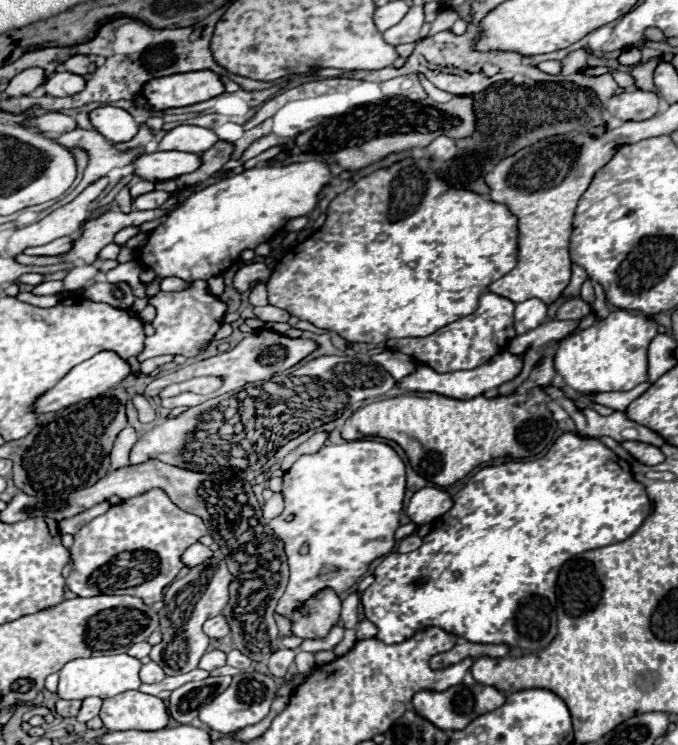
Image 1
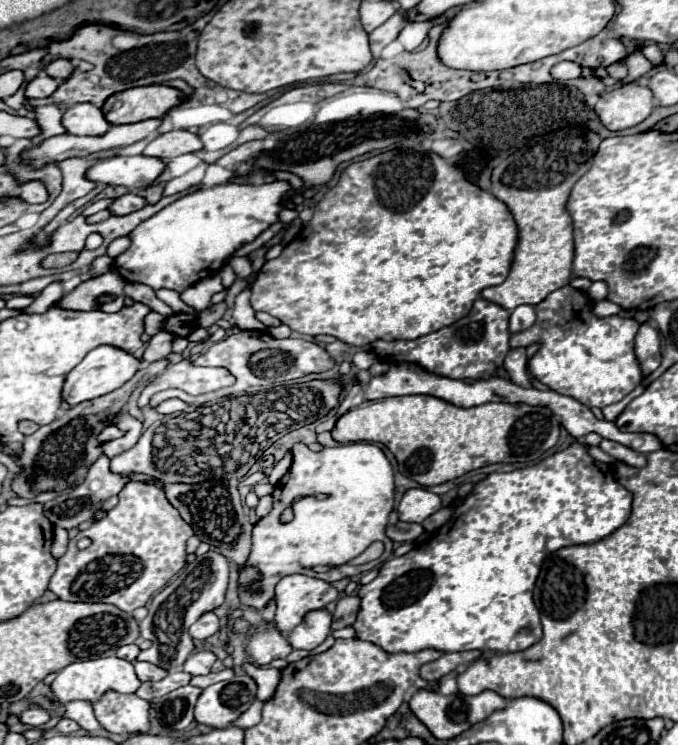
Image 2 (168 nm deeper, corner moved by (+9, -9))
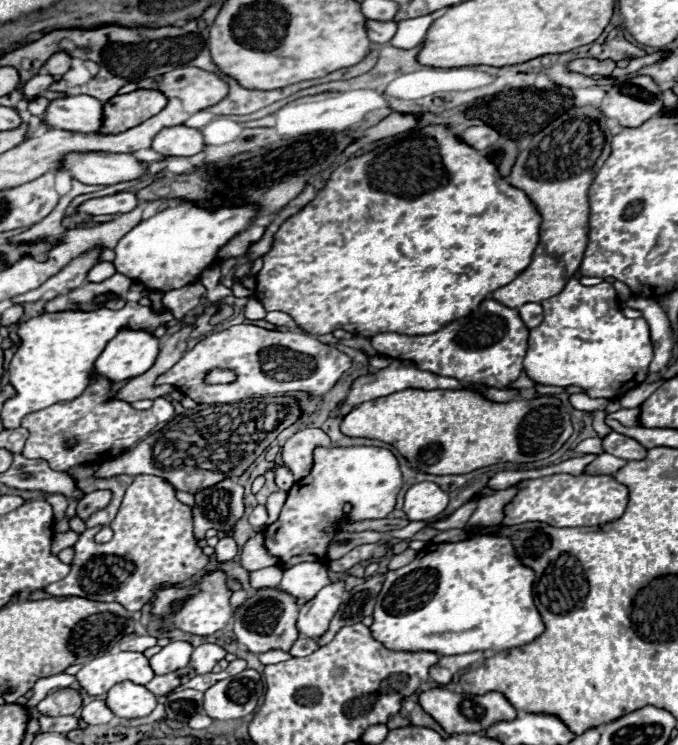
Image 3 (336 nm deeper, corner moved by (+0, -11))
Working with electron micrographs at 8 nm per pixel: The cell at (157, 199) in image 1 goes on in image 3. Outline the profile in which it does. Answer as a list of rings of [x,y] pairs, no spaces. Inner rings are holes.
[[[118,192],[112,196],[104,196],[104,198],[92,198],[88,202],[84,202],[78,212],[86,212],[86,214],[126,214],[132,212],[138,206],[136,194],[134,192]]]

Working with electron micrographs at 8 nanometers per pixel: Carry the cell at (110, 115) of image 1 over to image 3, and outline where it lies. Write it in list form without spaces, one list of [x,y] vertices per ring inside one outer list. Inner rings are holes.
[[[66,96],[50,102],[44,122],[70,132],[100,132],[104,104],[92,96]]]

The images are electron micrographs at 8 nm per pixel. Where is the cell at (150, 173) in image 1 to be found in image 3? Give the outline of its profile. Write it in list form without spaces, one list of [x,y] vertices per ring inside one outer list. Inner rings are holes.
[[[108,152],[68,154],[62,168],[68,170],[72,178],[76,178],[76,180],[80,180],[84,184],[102,184],[102,186],[138,180],[138,178],[142,178],[146,174],[146,164],[140,162],[134,154],[108,154]]]

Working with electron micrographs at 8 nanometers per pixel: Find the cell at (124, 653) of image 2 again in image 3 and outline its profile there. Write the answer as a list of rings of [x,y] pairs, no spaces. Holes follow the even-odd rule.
[[[136,636],[136,638],[128,638],[128,640],[122,640],[118,644],[120,650],[126,650],[126,652],[144,652],[146,648],[152,648],[156,644],[156,638],[154,636]]]

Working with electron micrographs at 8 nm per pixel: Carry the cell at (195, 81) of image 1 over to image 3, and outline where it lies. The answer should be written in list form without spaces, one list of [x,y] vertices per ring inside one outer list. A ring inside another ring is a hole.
[[[134,90],[130,94],[114,96],[104,104],[104,134],[118,134],[126,132],[144,120],[156,116],[164,106],[168,104],[168,98],[160,90]]]

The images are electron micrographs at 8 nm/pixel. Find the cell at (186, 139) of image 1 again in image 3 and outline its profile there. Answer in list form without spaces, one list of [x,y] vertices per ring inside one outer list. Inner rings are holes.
[[[188,126],[164,128],[152,142],[152,148],[162,156],[194,156],[202,152],[204,146],[202,132]]]

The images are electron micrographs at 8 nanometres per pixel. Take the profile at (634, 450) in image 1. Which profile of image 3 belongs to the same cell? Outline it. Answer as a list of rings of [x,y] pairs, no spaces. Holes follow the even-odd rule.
[[[610,432],[604,440],[604,452],[618,456],[622,460],[644,460],[646,450],[632,438],[622,436],[618,432]]]

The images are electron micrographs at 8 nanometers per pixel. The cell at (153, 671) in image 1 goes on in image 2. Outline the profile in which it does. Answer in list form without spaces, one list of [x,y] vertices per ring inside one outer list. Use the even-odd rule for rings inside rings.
[[[135,662],[135,672],[139,676],[141,682],[147,682],[147,680],[159,680],[159,678],[165,678],[167,676],[167,670],[165,668],[159,668],[151,662]]]

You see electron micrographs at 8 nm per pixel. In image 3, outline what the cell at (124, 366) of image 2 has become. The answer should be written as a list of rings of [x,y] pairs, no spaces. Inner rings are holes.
[[[120,330],[94,362],[94,378],[104,376],[112,384],[140,376],[152,368],[158,356],[158,338],[150,332]]]

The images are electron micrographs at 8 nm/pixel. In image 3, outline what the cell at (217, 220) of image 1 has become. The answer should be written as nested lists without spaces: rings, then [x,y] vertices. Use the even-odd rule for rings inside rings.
[[[178,204],[134,226],[116,246],[114,266],[120,274],[134,282],[142,282],[148,290],[170,292],[188,286],[218,260],[218,250],[236,234],[244,232],[256,218],[256,204],[236,208],[200,208],[196,204]]]

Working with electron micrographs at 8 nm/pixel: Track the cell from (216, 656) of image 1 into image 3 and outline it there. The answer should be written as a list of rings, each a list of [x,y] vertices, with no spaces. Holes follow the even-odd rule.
[[[202,644],[198,648],[194,648],[192,658],[190,658],[190,666],[196,670],[196,674],[206,674],[212,672],[212,668],[224,660],[226,650],[218,644]]]

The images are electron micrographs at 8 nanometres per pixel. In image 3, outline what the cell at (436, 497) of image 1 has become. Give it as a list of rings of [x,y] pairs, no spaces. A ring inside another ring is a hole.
[[[434,482],[414,484],[406,492],[404,512],[408,520],[432,520],[448,506],[448,494]]]

